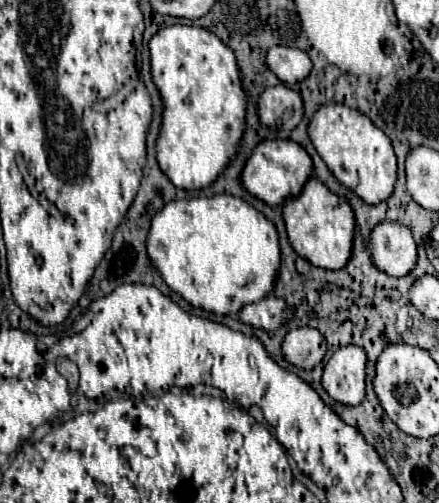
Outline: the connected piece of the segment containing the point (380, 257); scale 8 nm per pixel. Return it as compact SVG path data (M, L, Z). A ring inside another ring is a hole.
M378 222L366 238L366 252L372 264L388 276L406 276L416 264L412 232L398 222Z

